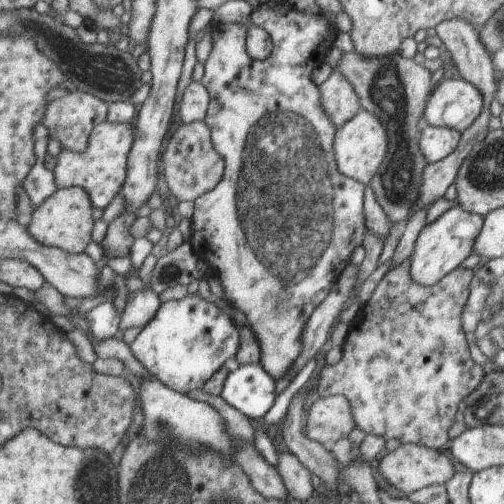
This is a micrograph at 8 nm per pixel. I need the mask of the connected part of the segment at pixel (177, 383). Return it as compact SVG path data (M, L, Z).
M187 294L181 300L161 303L154 318L130 344L132 356L160 382L182 394L203 390L204 385L224 367L228 358L236 357L240 332L234 326L233 314L224 312L200 295Z

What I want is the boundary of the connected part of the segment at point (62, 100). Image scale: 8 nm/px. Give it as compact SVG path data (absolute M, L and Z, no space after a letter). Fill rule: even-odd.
M77 89L68 94L64 93L60 98L54 98L52 104L47 106L42 124L48 128L50 138L55 138L60 142L62 150L86 152L92 130L107 120L108 109L108 103L100 100L94 94Z

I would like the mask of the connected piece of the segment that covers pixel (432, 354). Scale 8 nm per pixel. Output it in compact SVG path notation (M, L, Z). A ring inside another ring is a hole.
M410 257L386 272L370 300L363 304L358 316L349 324L339 362L332 366L325 363L318 372L318 394L322 398L344 394L350 399L355 422L364 435L380 435L386 441L396 438L402 443L422 444L440 450L448 442L446 428L452 426L458 404L474 393L484 378L484 370L470 356L466 331L462 330L460 322L462 306L468 301L468 282L474 272L465 266L432 286L416 284L410 273Z

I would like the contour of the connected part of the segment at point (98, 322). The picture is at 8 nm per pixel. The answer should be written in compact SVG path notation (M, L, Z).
M104 303L88 311L85 319L89 324L90 340L92 340L94 344L98 344L98 342L102 342L102 340L108 340L108 338L119 336L119 323L124 311L125 309L123 309L122 314L120 315L113 303Z

